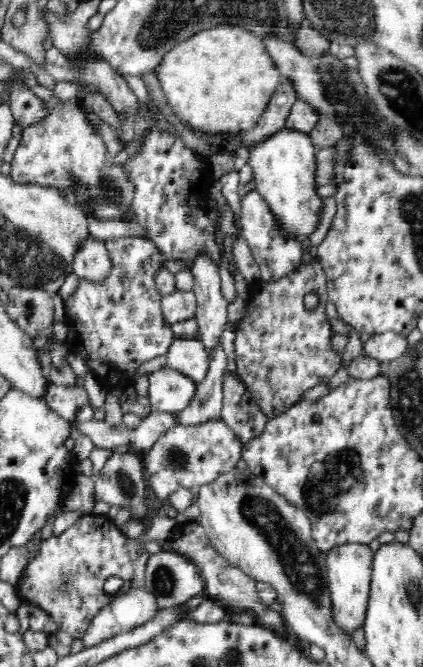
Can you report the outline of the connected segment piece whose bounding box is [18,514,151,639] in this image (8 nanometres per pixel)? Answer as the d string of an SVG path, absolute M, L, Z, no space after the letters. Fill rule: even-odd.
M84 514L66 531L53 534L42 542L40 552L25 564L18 594L46 610L56 620L60 631L82 639L93 618L114 598L144 588L145 568L150 555L144 544L122 534L106 514ZM113 576L121 578L124 586L111 595L104 592L103 587Z

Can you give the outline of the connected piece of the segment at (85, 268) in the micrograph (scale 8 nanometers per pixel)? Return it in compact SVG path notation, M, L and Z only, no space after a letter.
M88 236L77 250L79 252L74 255L74 264L72 264L74 273L86 275L88 279L94 281L101 281L109 273L111 262L104 241Z

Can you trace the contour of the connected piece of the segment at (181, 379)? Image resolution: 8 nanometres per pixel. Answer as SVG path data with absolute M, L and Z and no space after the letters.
M167 364L149 374L148 397L152 411L180 412L189 405L197 384Z

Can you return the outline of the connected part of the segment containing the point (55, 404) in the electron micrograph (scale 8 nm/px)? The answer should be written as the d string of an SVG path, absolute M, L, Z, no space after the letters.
M50 383L43 398L54 412L58 412L67 421L76 420L74 418L76 408L89 403L88 394L86 394L84 388L66 383L62 385Z

